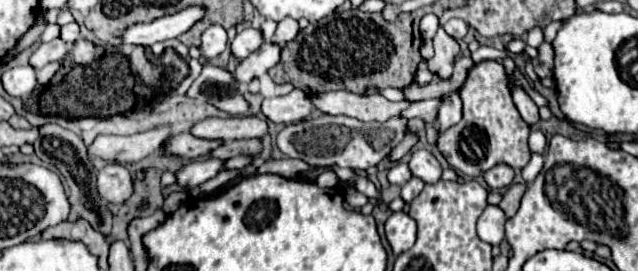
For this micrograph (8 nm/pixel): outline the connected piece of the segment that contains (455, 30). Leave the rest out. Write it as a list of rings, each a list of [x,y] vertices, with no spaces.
[[[451,18],[449,22],[443,24],[443,30],[445,30],[451,38],[459,40],[459,38],[463,38],[463,36],[467,34],[467,22],[463,22],[463,20],[459,18]]]

